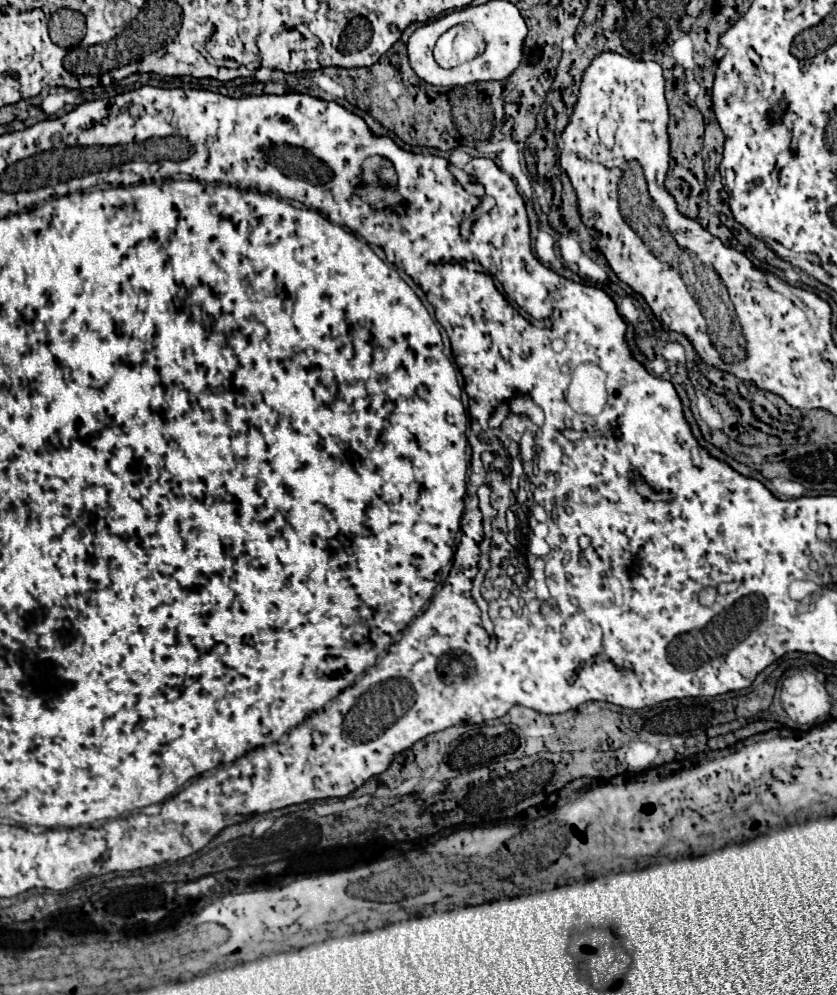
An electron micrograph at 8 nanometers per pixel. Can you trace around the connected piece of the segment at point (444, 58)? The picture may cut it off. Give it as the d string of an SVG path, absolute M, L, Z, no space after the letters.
M454 26L448 32L444 32L436 42L434 58L442 68L454 68L456 64L460 64L458 56L456 56L456 48L454 48L454 40L456 40L458 32L460 32L460 26Z

